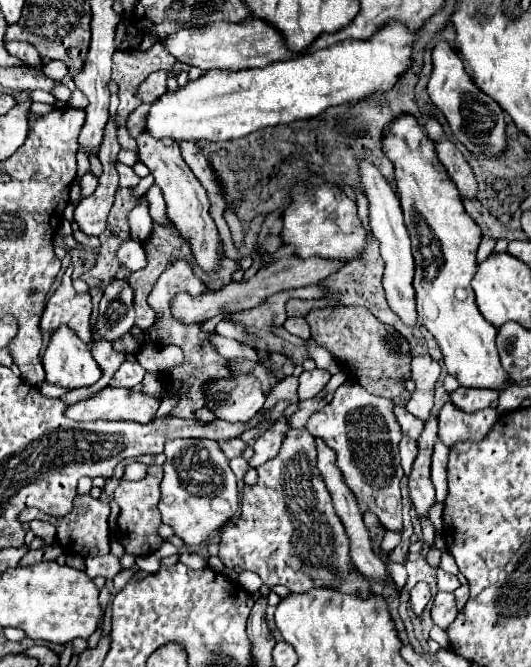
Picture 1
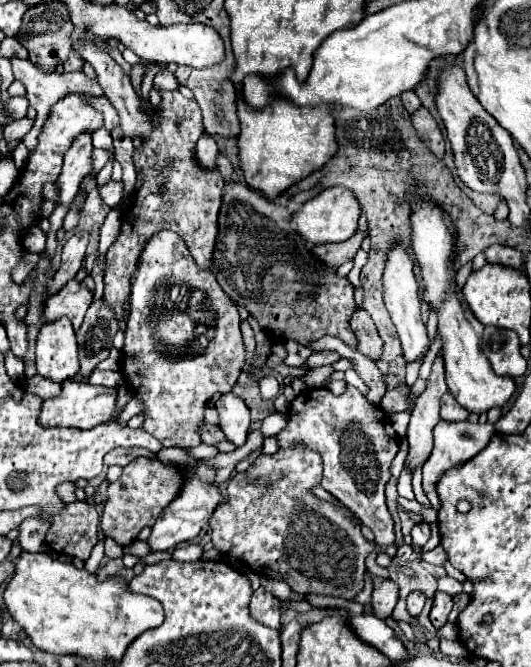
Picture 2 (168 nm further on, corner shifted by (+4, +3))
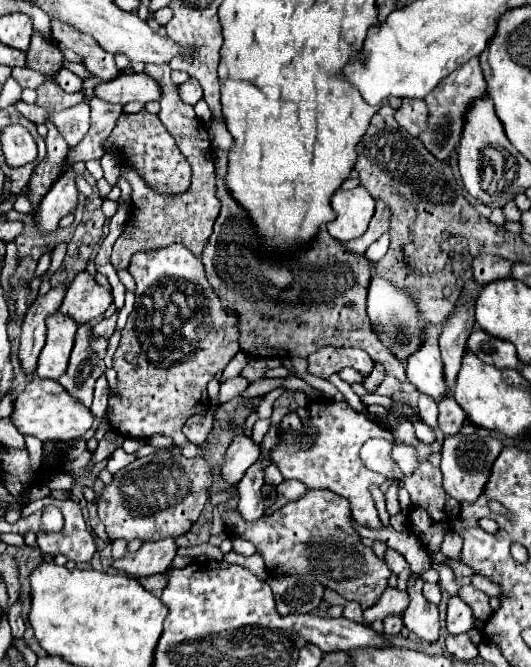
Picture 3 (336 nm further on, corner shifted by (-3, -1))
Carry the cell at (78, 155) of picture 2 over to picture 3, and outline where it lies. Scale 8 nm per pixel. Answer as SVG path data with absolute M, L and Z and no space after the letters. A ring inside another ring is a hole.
M77 164L75 170L67 170L53 188L45 194L35 214L39 234L51 234L57 230L59 220L77 208L77 188L75 176L85 172L85 164Z

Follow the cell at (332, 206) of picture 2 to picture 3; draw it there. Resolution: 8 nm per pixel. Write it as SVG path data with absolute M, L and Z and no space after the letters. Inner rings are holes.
M361 186L353 190L337 190L333 194L333 210L337 218L327 224L327 232L339 242L349 242L365 234L375 212L375 200Z

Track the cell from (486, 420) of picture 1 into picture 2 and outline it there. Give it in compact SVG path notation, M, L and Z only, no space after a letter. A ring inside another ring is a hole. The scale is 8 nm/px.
M440 420L434 426L434 450L432 450L430 458L426 460L426 464L422 468L422 476L424 476L422 486L424 486L424 492L426 492L426 496L428 496L428 500L434 508L438 508L436 484L438 484L440 476L448 468L452 468L456 464L462 464L462 462L470 460L472 456L476 456L490 442L494 432L496 432L494 424L490 424L490 422L468 422L468 420L464 420L464 422L446 422L446 420Z

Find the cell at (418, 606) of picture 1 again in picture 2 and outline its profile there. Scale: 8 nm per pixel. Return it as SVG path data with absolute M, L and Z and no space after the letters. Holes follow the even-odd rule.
M414 590L414 592L408 594L406 602L408 602L408 612L410 612L410 616L416 618L416 616L422 612L422 608L424 608L424 594L422 594L420 590Z

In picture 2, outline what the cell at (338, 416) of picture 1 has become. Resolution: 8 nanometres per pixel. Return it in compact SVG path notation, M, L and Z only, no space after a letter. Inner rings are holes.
M350 386L342 396L334 396L328 388L312 388L298 394L290 404L286 428L278 432L278 442L280 448L304 444L318 450L324 460L322 488L374 532L380 548L394 544L394 520L386 506L384 488L392 478L390 464L398 452L398 436L390 418L370 404L358 388Z

